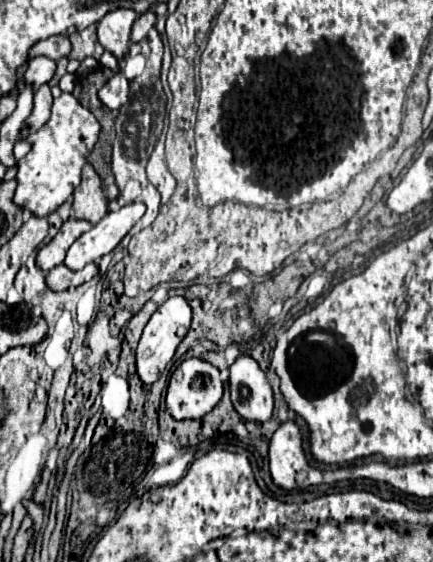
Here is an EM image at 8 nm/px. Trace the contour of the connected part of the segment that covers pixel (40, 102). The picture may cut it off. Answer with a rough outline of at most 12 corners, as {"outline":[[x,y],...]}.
{"outline":[[49,84],[35,92],[35,106],[27,128],[19,134],[25,138],[31,130],[49,120],[51,88]]}

